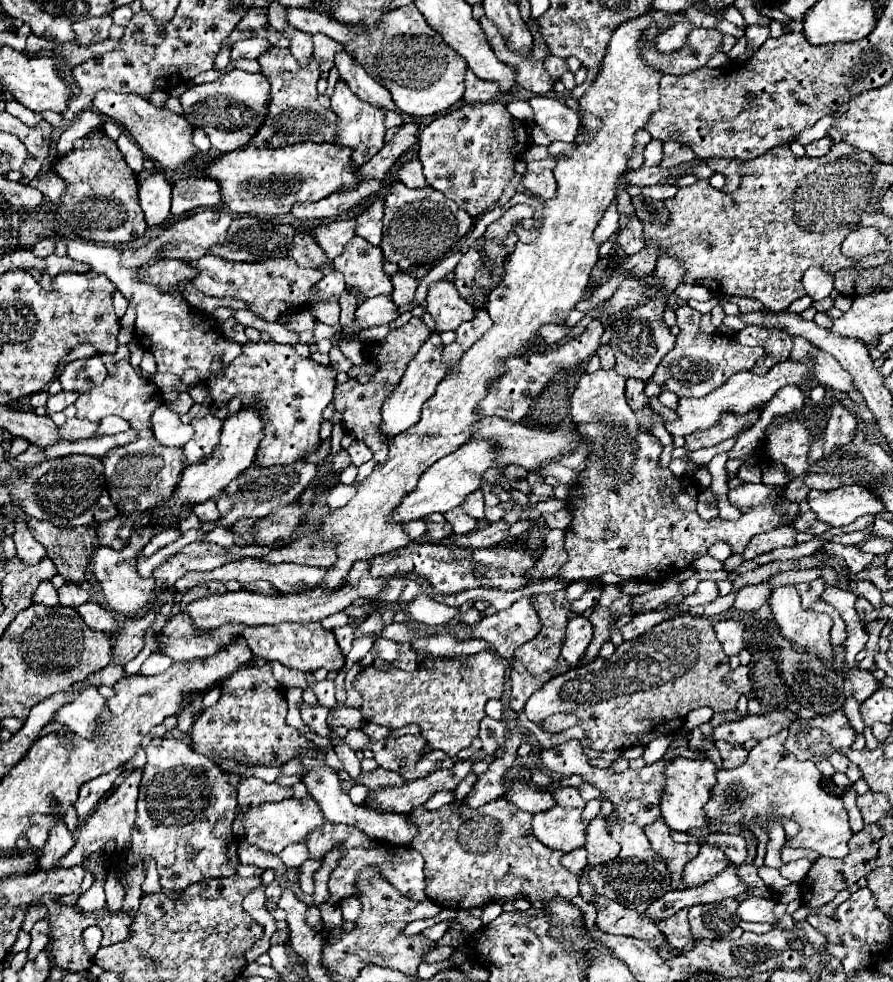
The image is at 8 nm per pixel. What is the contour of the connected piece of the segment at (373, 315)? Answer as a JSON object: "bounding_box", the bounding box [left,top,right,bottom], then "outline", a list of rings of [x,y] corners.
{"bounding_box":[354,296,398,330],"outline":[[[390,296],[368,298],[354,312],[354,322],[356,322],[358,330],[366,330],[366,328],[372,328],[372,326],[382,326],[382,324],[390,324],[396,318],[398,318],[396,306],[394,306],[394,302],[392,302]]]}

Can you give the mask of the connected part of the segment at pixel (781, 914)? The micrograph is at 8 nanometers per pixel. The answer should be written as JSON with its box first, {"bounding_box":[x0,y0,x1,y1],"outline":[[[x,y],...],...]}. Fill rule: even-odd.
{"bounding_box":[774,902,794,930],"outline":[[[778,902],[778,904],[776,904],[776,910],[774,910],[776,916],[778,916],[778,920],[780,920],[780,922],[778,922],[778,928],[792,930],[792,928],[794,928],[794,920],[792,920],[792,916],[790,916],[788,912],[784,912],[784,908],[786,908],[786,906]]]}

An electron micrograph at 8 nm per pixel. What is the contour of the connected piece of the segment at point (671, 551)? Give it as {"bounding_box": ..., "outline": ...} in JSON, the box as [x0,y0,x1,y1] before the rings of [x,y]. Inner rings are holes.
{"bounding_box":[558,370,800,584],"outline":[[[598,370],[580,378],[578,388],[570,398],[570,418],[578,434],[588,442],[590,456],[586,460],[586,468],[578,474],[578,480],[570,486],[570,492],[566,496],[566,508],[572,514],[572,522],[566,528],[568,562],[558,570],[558,578],[566,584],[588,580],[604,572],[614,572],[620,578],[634,580],[666,580],[674,574],[680,574],[684,568],[690,568],[692,562],[698,556],[706,554],[708,548],[718,540],[728,542],[732,546],[732,552],[742,552],[752,536],[786,526],[800,514],[800,506],[794,502],[786,502],[782,494],[778,496],[778,500],[774,500],[774,504],[758,508],[752,506],[735,522],[722,518],[702,520],[696,512],[696,498],[700,488],[694,486],[692,478],[678,478],[670,468],[660,468],[658,462],[662,444],[656,436],[638,428],[638,420],[624,398],[624,378],[618,376],[616,370]]]}

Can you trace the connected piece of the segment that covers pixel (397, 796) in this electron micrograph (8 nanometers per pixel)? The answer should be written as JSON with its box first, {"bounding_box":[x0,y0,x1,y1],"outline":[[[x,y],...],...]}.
{"bounding_box":[364,760,472,814],"outline":[[[472,760],[456,762],[450,770],[438,770],[424,778],[410,780],[404,786],[386,786],[376,788],[366,798],[364,806],[376,804],[378,812],[394,812],[394,814],[408,814],[412,808],[424,804],[440,790],[456,790],[460,780],[470,774]]]}

